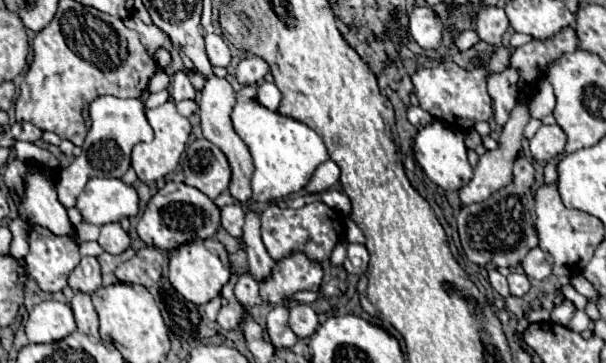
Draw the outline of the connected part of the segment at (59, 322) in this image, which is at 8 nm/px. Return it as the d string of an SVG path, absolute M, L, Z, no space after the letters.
M58 300L40 302L30 310L24 330L32 344L60 342L76 330L72 308Z

